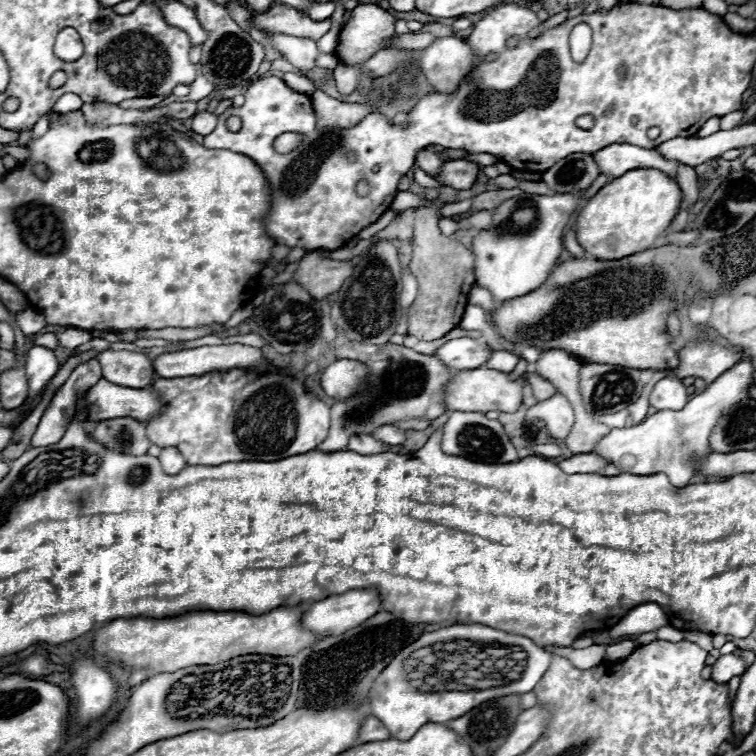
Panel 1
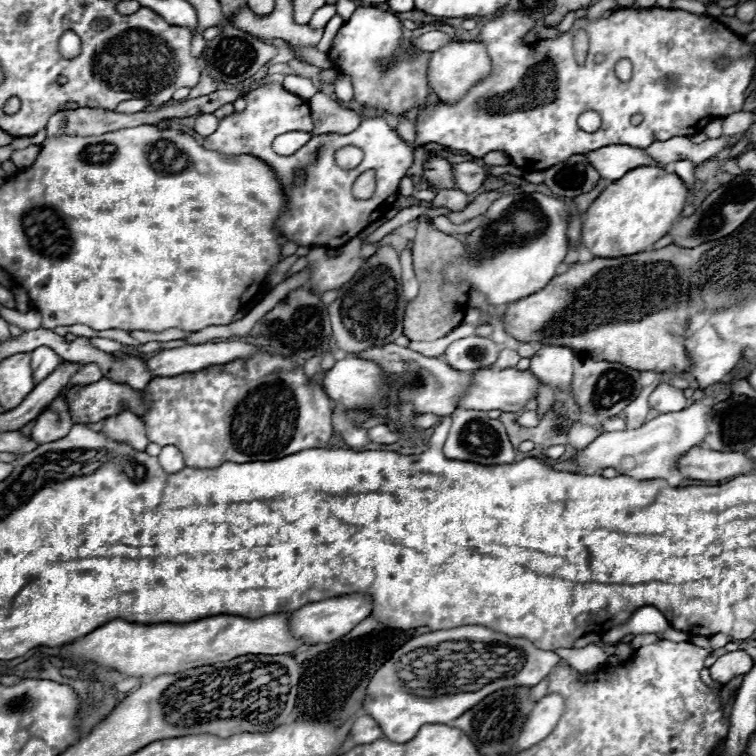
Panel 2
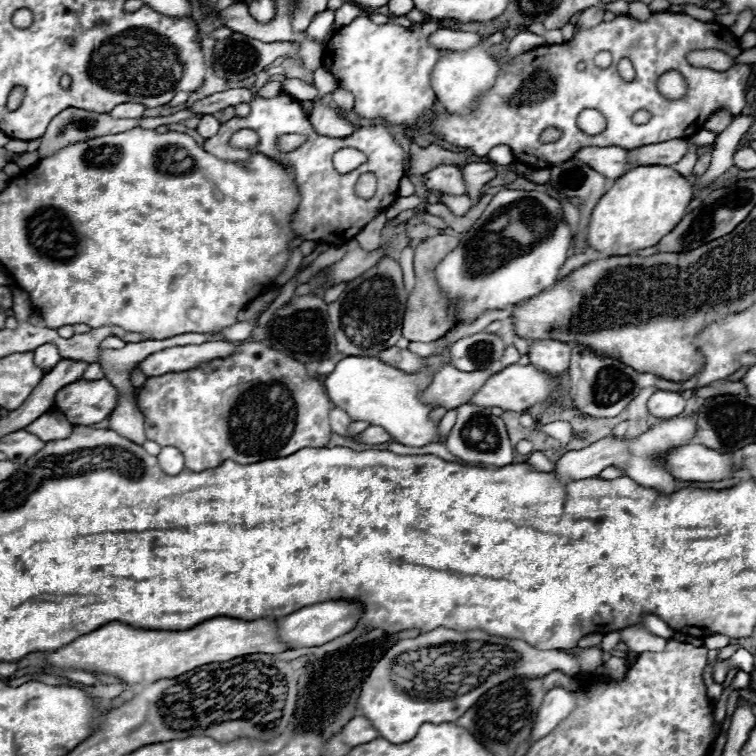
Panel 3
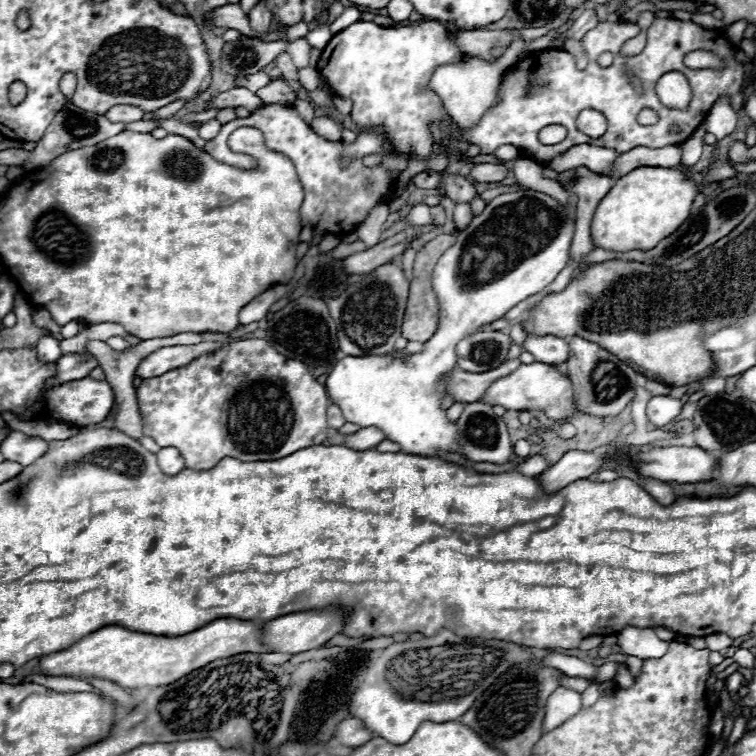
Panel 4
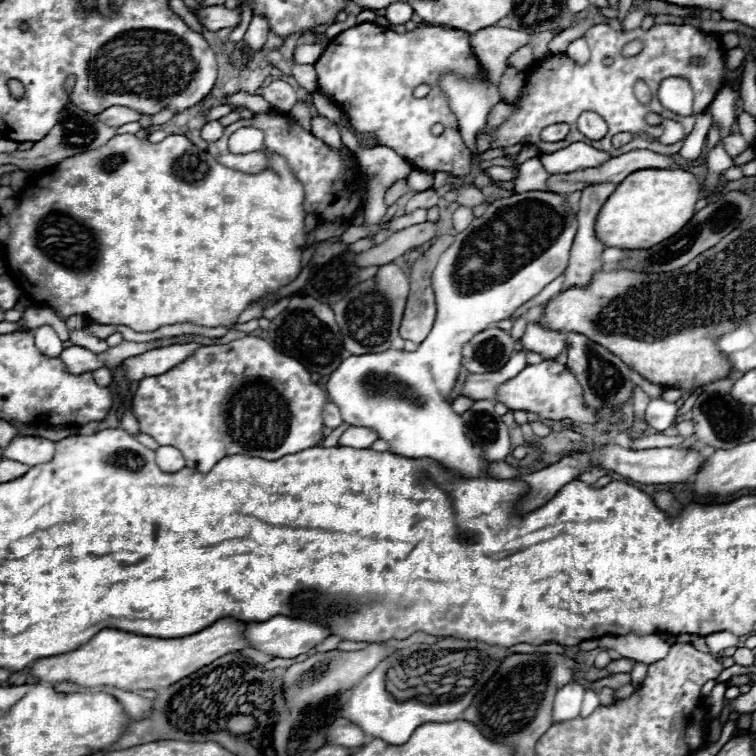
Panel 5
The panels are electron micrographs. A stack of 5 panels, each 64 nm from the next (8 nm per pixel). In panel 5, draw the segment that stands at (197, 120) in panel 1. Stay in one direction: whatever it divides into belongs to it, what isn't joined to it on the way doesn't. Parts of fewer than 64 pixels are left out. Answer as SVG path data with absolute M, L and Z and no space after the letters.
M216 120L208 122L208 124L202 128L202 138L204 138L206 142L216 142L216 140L222 138L222 134L224 134L224 126L222 126L220 122L216 122Z

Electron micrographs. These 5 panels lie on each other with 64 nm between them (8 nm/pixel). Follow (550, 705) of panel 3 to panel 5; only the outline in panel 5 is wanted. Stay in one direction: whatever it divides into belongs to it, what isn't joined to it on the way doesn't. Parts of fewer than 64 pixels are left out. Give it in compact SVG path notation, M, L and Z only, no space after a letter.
M576 680L562 686L556 692L556 700L554 700L554 712L552 712L554 722L564 722L564 720L578 718L582 698L584 698L584 688Z

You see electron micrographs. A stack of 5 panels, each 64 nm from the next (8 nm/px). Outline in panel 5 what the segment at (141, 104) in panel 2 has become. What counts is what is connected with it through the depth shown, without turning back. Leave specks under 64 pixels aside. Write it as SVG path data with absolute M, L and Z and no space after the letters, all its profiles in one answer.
M110 106L104 112L100 112L96 118L100 122L104 122L106 126L120 128L120 126L124 126L128 122L138 122L140 114L136 110L130 110L130 108L124 108L124 106Z

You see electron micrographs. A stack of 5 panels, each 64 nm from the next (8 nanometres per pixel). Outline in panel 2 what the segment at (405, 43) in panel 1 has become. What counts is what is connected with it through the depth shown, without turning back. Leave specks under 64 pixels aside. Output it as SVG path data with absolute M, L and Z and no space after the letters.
M432 30L432 32L426 32L422 36L418 36L416 40L412 40L412 44L418 48L418 50L424 50L424 52L434 52L450 42L468 42L468 40L462 40L462 38L450 38L446 32L440 32L440 30Z

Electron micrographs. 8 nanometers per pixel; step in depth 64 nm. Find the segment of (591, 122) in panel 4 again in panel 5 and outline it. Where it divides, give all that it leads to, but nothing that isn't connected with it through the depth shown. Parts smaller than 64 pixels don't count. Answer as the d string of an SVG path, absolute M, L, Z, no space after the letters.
M584 112L578 118L578 129L591 140L600 140L608 132L608 126L604 118L600 118L596 112Z

